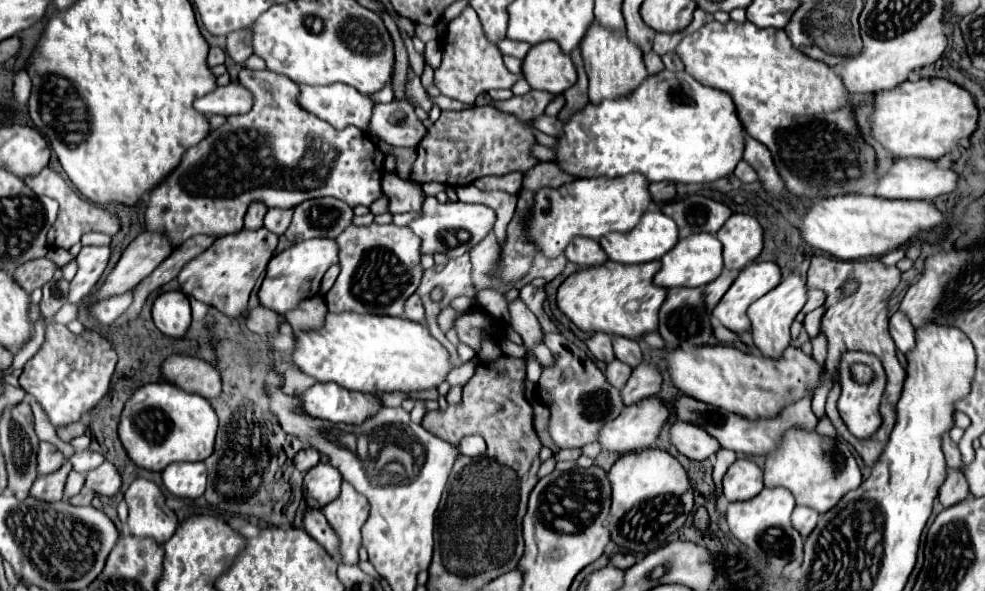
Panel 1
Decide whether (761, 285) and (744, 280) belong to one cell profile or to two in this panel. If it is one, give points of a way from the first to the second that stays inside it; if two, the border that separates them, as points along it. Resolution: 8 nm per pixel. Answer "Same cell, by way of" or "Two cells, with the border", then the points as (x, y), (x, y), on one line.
Same cell, by way of (753, 282)

